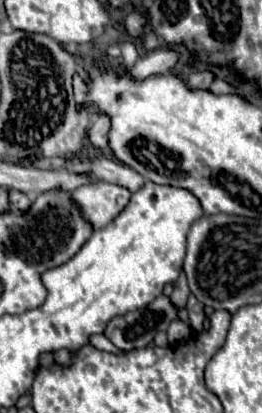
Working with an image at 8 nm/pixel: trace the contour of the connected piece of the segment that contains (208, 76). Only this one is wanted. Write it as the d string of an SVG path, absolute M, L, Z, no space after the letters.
M205 69L205 71L195 71L187 77L187 83L193 87L193 89L209 89L209 85L215 81L215 73L211 69Z

